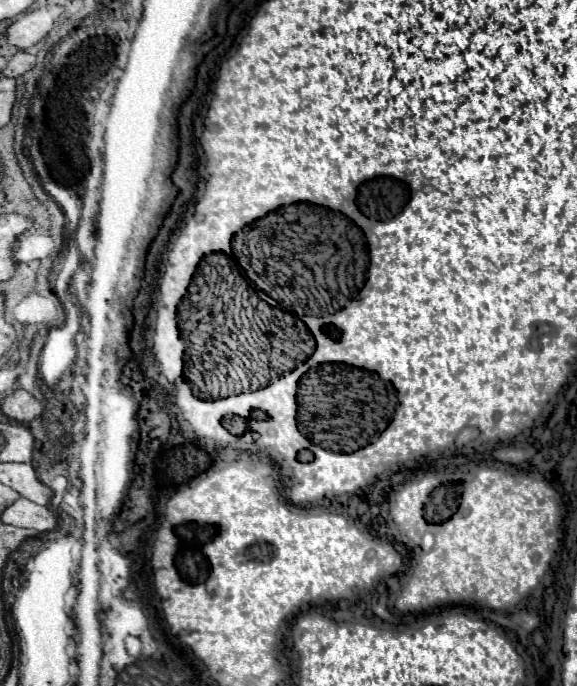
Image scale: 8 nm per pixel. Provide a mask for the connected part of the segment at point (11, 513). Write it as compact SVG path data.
M23 497L3 511L1 521L7 525L29 527L35 531L53 531L57 527L57 517L51 513L49 507L41 507Z

